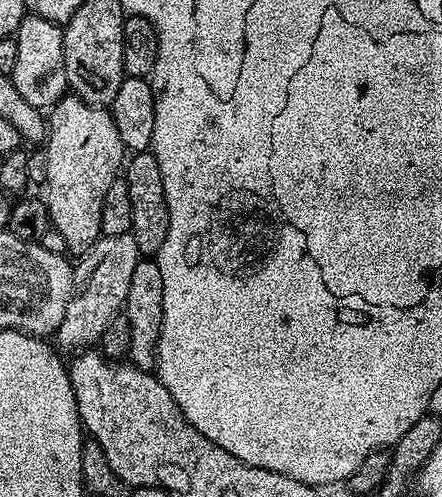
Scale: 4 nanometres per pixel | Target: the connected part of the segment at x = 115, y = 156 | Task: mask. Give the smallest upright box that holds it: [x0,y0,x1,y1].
[42,94,126,258]

